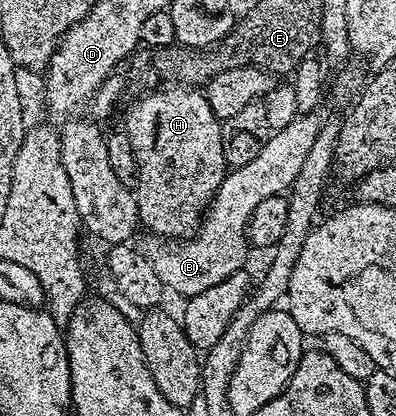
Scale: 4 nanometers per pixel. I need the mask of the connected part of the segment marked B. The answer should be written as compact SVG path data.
M314 113L299 115L284 129L273 132L254 160L248 161L248 165L243 167L233 168L227 174L226 180L211 199L196 234L185 241L170 241L162 245L158 255L153 256L153 261L156 273L160 273L163 288L170 290L171 287L181 297L189 297L204 293L204 289L212 289L212 285L220 285L220 281L232 273L243 270L252 213L256 205L264 201L264 197L290 191L296 175L303 167L304 157L316 139L320 126L317 117Z

